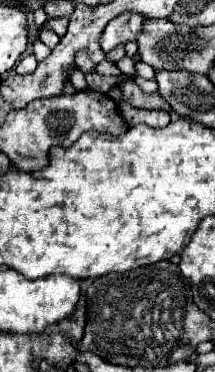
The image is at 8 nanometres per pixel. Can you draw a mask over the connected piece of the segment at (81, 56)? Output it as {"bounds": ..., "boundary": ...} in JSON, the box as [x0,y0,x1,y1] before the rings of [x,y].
{"bounds":[76,50,96,74],"boundary":[[[83,50],[82,52],[78,52],[76,54],[76,66],[81,70],[84,74],[94,71],[96,64],[90,60],[88,56],[88,52]]]}

